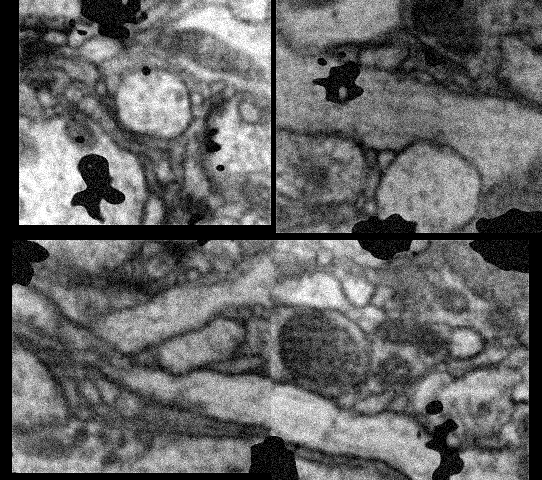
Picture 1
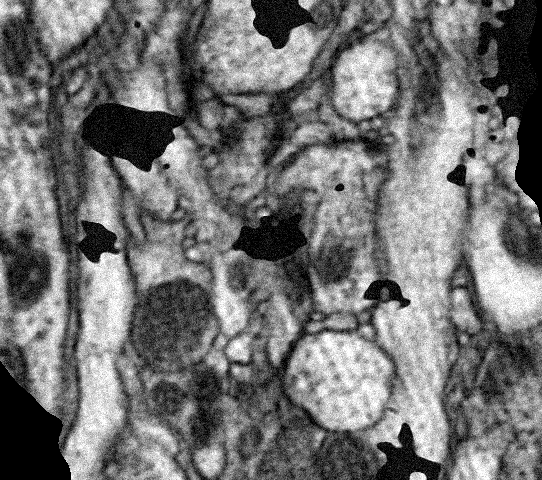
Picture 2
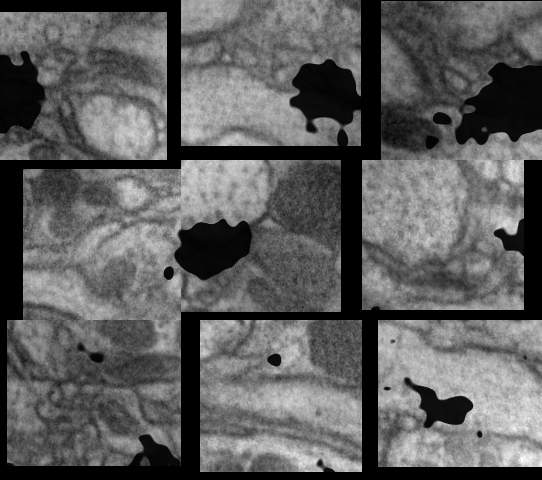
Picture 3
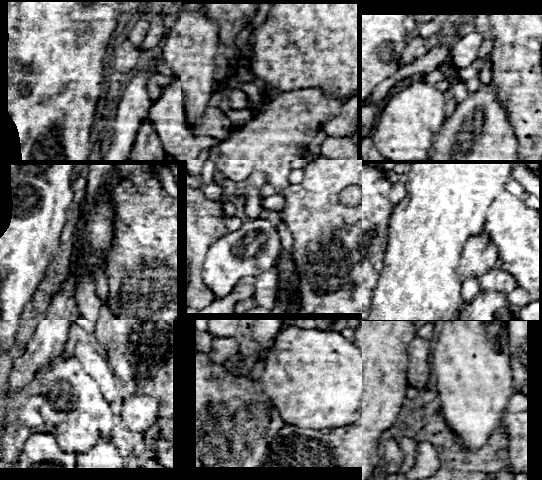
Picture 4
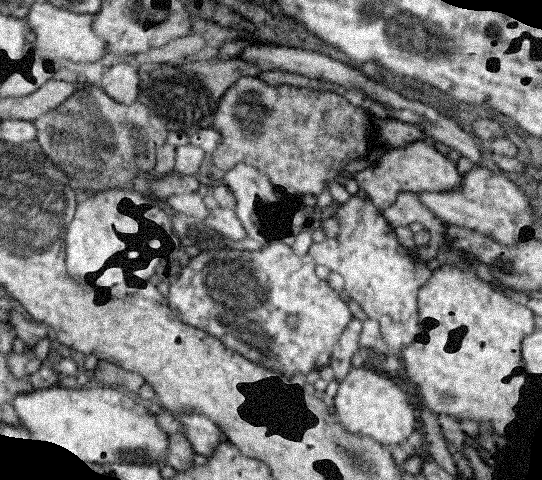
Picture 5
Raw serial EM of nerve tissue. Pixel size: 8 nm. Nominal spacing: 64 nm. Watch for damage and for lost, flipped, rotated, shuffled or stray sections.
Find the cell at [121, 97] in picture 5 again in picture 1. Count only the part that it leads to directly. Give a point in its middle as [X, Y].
[467, 343]

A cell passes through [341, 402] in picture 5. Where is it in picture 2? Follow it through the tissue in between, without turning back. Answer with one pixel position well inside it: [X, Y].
[363, 81]

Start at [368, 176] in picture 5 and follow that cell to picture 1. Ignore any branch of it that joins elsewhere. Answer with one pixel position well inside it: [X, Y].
[223, 339]

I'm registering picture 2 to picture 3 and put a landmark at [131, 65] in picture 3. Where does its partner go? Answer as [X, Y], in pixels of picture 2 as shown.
[430, 81]

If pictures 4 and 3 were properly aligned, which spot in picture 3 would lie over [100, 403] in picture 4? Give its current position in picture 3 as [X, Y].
[121, 235]

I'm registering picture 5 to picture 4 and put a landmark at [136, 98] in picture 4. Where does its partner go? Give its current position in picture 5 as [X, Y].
[440, 129]

